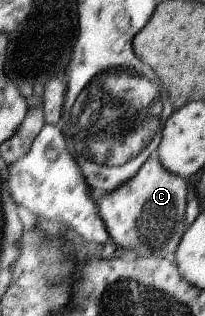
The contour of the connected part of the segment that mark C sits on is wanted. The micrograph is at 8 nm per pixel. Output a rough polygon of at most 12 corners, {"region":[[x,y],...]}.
{"region":[[155,151],[96,198],[107,234],[134,257],[171,256],[187,182]]}

